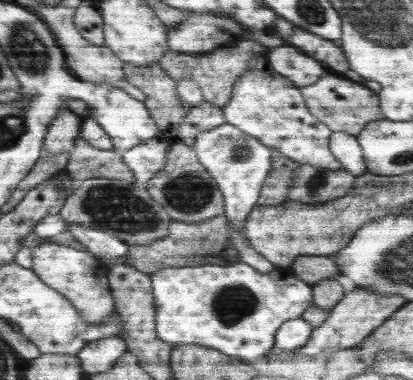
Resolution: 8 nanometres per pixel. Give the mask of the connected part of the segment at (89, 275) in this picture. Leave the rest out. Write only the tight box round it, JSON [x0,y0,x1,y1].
[32,242,115,324]

